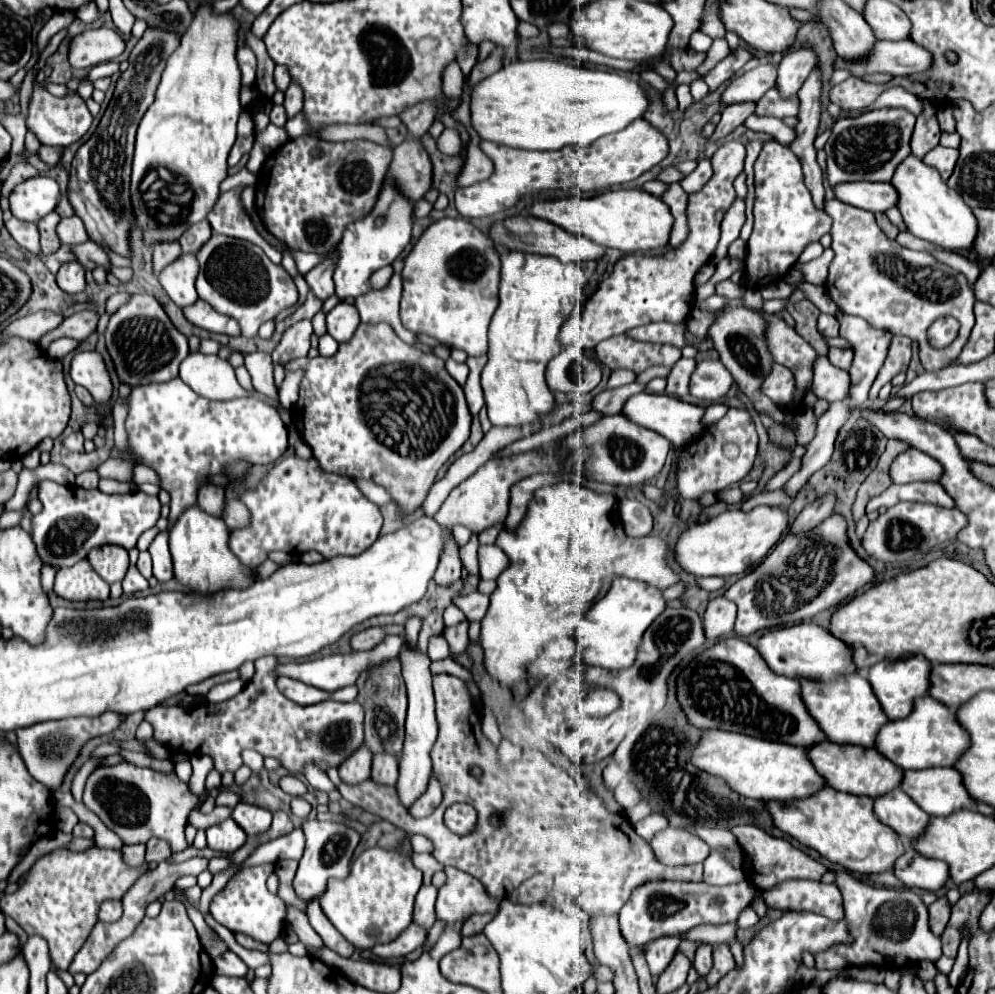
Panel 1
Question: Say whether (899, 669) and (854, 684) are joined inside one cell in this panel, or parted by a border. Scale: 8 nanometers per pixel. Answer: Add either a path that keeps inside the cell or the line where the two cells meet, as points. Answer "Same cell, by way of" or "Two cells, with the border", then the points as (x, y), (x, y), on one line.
Two cells, with the border (865, 673), (875, 692), (876, 698), (881, 703), (885, 715), (890, 720)

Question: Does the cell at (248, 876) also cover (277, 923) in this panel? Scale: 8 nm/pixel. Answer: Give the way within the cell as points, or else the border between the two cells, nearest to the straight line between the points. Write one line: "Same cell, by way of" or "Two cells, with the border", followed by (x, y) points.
Same cell, by way of (273, 913)

